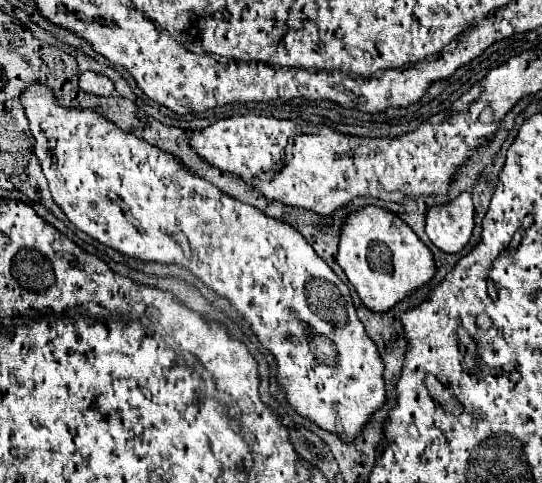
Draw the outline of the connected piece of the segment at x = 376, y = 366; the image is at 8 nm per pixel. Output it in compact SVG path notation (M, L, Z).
M34 84L30 88L24 90L22 94L22 106L26 110L28 122L30 122L30 130L36 138L36 156L42 164L44 176L50 184L50 192L54 202L64 210L64 214L68 216L68 220L80 228L82 232L86 232L88 236L92 236L94 240L98 240L104 246L110 246L114 250L118 250L120 254L128 256L128 258L136 258L142 262L160 262L160 264L180 264L186 270L190 270L192 276L200 278L210 290L214 290L218 296L226 298L230 302L230 306L250 324L250 330L256 334L256 338L260 340L260 344L270 350L276 358L276 378L278 378L278 386L284 390L288 404L292 406L294 412L298 412L300 416L308 418L310 422L314 422L316 426L320 426L322 430L328 430L336 436L340 436L346 442L354 442L354 438L362 432L362 428L368 424L370 416L382 408L382 404L386 402L386 390L384 390L384 366L382 366L382 358L378 354L378 348L374 346L374 342L370 340L370 336L366 334L362 322L356 316L356 308L352 304L350 298L350 290L348 286L332 272L332 268L314 252L314 248L302 238L302 234L298 234L298 230L294 230L290 224L282 224L280 220L268 218L266 214L262 214L260 210L256 210L254 206L242 204L236 198L230 198L226 194L222 194L216 186L212 186L210 182L190 174L188 168L182 168L170 154L166 154L160 148L154 148L152 144L142 142L140 138L122 132L118 126L114 126L110 120L100 118L94 110L68 110L56 104L54 94L50 92L50 88L46 90L46 86L42 84Z

